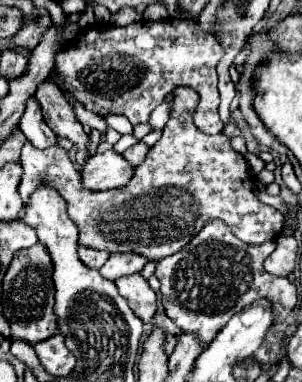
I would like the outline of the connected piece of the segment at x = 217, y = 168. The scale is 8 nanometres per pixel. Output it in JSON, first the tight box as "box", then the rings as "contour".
{"box":[18,87,284,261],"contour":[[[176,87],[172,95],[174,95],[172,111],[166,127],[162,129],[162,137],[158,139],[154,147],[150,147],[148,151],[150,157],[144,159],[134,169],[130,183],[118,189],[100,191],[100,193],[86,191],[80,185],[80,171],[72,167],[66,149],[62,149],[60,145],[48,147],[48,149],[36,149],[32,143],[26,143],[22,147],[22,157],[20,157],[24,175],[18,185],[18,193],[24,205],[28,205],[28,199],[32,197],[32,191],[36,191],[36,187],[42,187],[42,185],[54,187],[60,193],[60,197],[68,203],[68,215],[80,231],[80,245],[98,249],[98,251],[108,251],[108,253],[138,253],[138,255],[144,255],[148,261],[160,261],[180,251],[194,235],[198,235],[198,231],[210,219],[222,219],[230,227],[230,231],[248,245],[262,245],[266,241],[274,241],[282,233],[284,215],[278,209],[264,205],[258,199],[256,177],[252,175],[248,161],[230,147],[228,135],[224,133],[206,135],[194,125],[192,115],[200,99],[196,91],[192,91],[190,87]]]}

